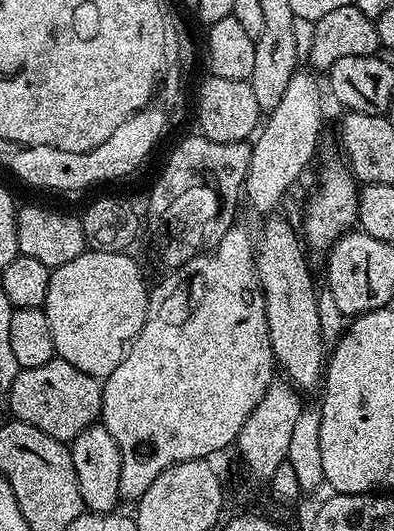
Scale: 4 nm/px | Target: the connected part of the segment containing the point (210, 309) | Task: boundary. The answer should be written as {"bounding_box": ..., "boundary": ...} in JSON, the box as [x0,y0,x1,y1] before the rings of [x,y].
{"bounding_box":[100,224,274,500],"boundary":[[[233,224],[226,232],[226,236],[222,236],[222,240],[218,240],[218,244],[212,247],[207,257],[196,262],[198,273],[200,273],[200,283],[198,284],[204,290],[204,299],[200,301],[200,306],[196,306],[196,311],[186,312],[186,308],[174,308],[170,304],[172,303],[172,286],[161,281],[157,285],[157,290],[155,287],[149,293],[148,318],[142,324],[142,328],[132,342],[128,354],[122,360],[122,364],[118,364],[118,368],[114,368],[114,372],[110,372],[110,376],[103,379],[100,418],[102,419],[102,425],[110,432],[110,436],[114,436],[122,456],[121,499],[127,500],[127,498],[132,498],[131,500],[139,500],[146,492],[146,488],[150,488],[150,484],[154,484],[154,480],[158,480],[158,476],[162,476],[162,472],[166,472],[166,468],[170,468],[174,464],[208,460],[213,457],[211,454],[216,454],[219,450],[226,449],[228,445],[231,447],[235,443],[236,437],[240,434],[242,424],[246,424],[250,412],[254,412],[258,400],[262,400],[266,388],[274,381],[274,374],[272,374],[272,366],[274,370],[272,341],[270,340],[268,325],[266,324],[264,293],[260,287],[258,272],[256,271],[254,238],[253,235],[252,238],[248,235],[246,227],[240,225]]]}

